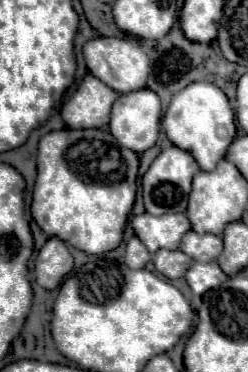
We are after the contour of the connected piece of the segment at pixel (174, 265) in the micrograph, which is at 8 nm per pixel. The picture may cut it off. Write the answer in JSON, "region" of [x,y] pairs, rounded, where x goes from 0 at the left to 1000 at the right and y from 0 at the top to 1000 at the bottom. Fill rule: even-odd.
{"region":[[[641,672],[625,688],[617,688],[617,710],[633,720],[633,731],[649,731],[657,742],[673,747],[730,747],[762,715],[778,710],[778,699],[738,683],[730,672]]]}

